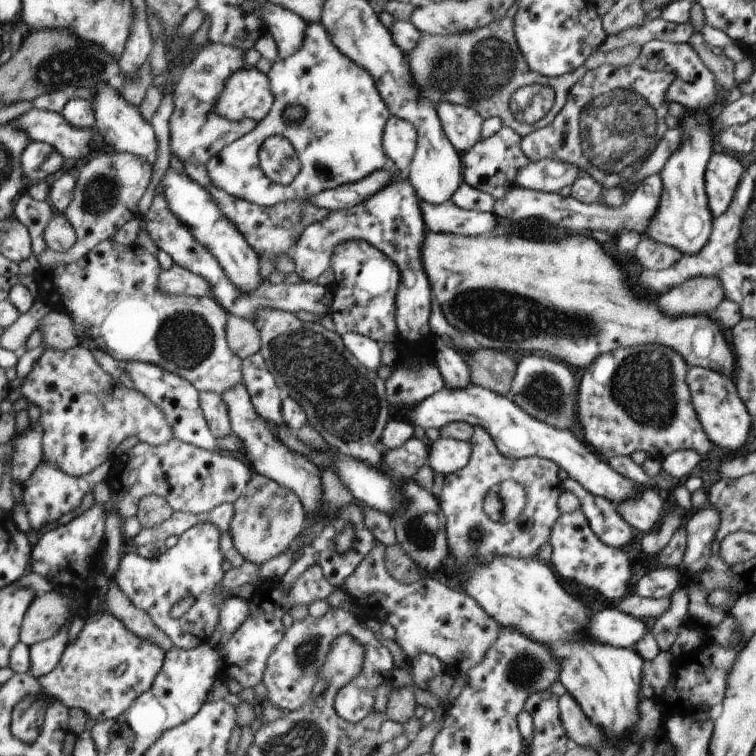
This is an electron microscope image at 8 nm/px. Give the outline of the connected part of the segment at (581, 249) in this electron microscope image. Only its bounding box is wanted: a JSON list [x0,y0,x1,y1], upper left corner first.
[421,228,733,378]

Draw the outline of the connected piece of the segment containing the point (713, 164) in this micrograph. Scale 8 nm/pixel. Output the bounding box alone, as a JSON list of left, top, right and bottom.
[705,152,743,217]

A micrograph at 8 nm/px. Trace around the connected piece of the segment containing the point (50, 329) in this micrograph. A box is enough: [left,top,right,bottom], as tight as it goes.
[39,309,82,351]

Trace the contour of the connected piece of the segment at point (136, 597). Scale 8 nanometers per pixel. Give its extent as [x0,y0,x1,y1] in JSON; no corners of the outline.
[113,522,236,649]

